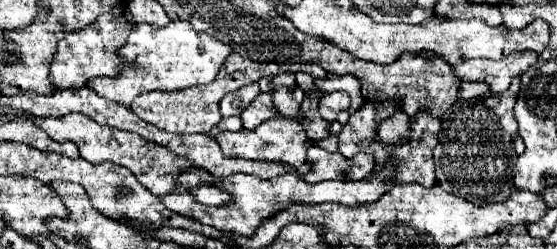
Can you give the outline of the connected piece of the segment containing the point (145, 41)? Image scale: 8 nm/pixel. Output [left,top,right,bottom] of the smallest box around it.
[88,21,232,107]

